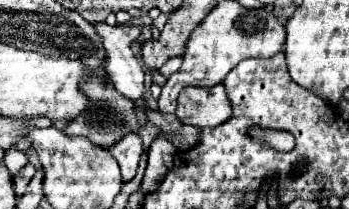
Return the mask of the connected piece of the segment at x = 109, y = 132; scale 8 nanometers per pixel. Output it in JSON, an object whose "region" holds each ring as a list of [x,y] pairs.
{"region":[[[111,80],[109,82],[83,82],[83,94],[87,94],[87,98],[91,98],[91,102],[95,102],[95,106],[91,106],[91,110],[87,110],[87,114],[79,114],[79,118],[73,118],[63,128],[63,134],[71,136],[71,138],[85,136],[93,144],[97,144],[101,148],[109,148],[115,142],[119,142],[119,138],[123,138],[123,134],[139,132],[135,104],[127,102],[127,98],[123,98],[123,94],[115,94],[115,86]]]}

